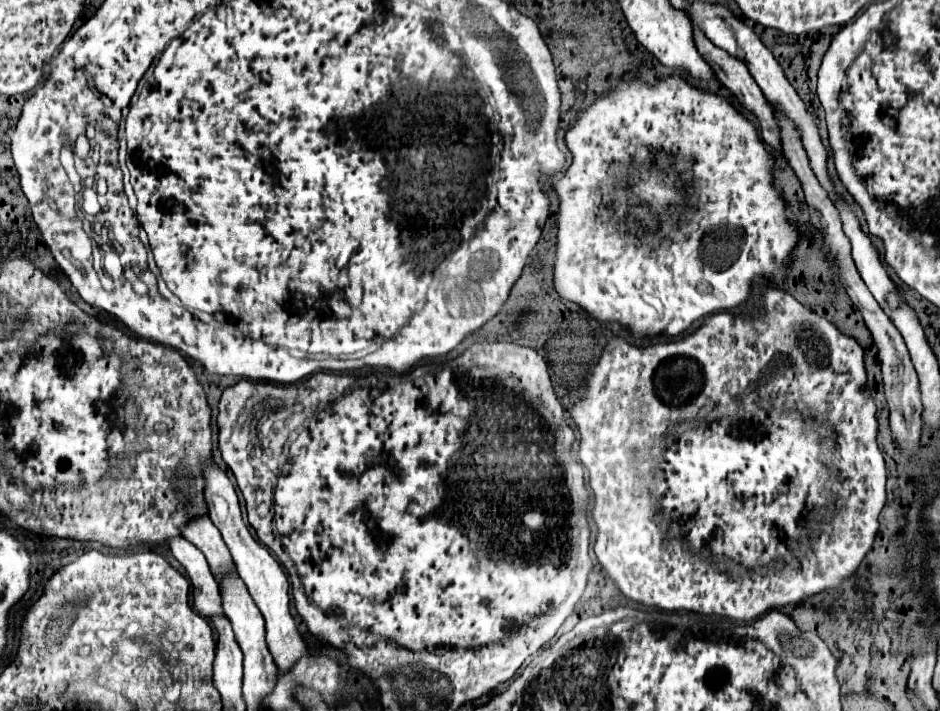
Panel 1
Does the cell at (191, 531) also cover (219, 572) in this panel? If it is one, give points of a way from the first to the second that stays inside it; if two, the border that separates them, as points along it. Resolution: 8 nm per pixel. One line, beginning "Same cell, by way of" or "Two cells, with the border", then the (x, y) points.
Same cell, by way of (214, 561)

